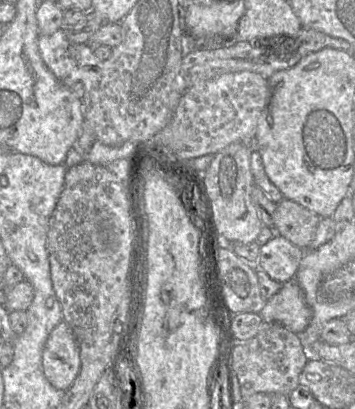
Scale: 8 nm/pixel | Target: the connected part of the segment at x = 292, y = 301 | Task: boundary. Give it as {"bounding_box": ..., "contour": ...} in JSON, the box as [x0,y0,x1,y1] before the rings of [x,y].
{"bounding_box":[259,279,311,334],"contour":[[[295,279],[282,284],[259,314],[264,322],[280,323],[295,334],[302,334],[311,319],[311,309]]]}

